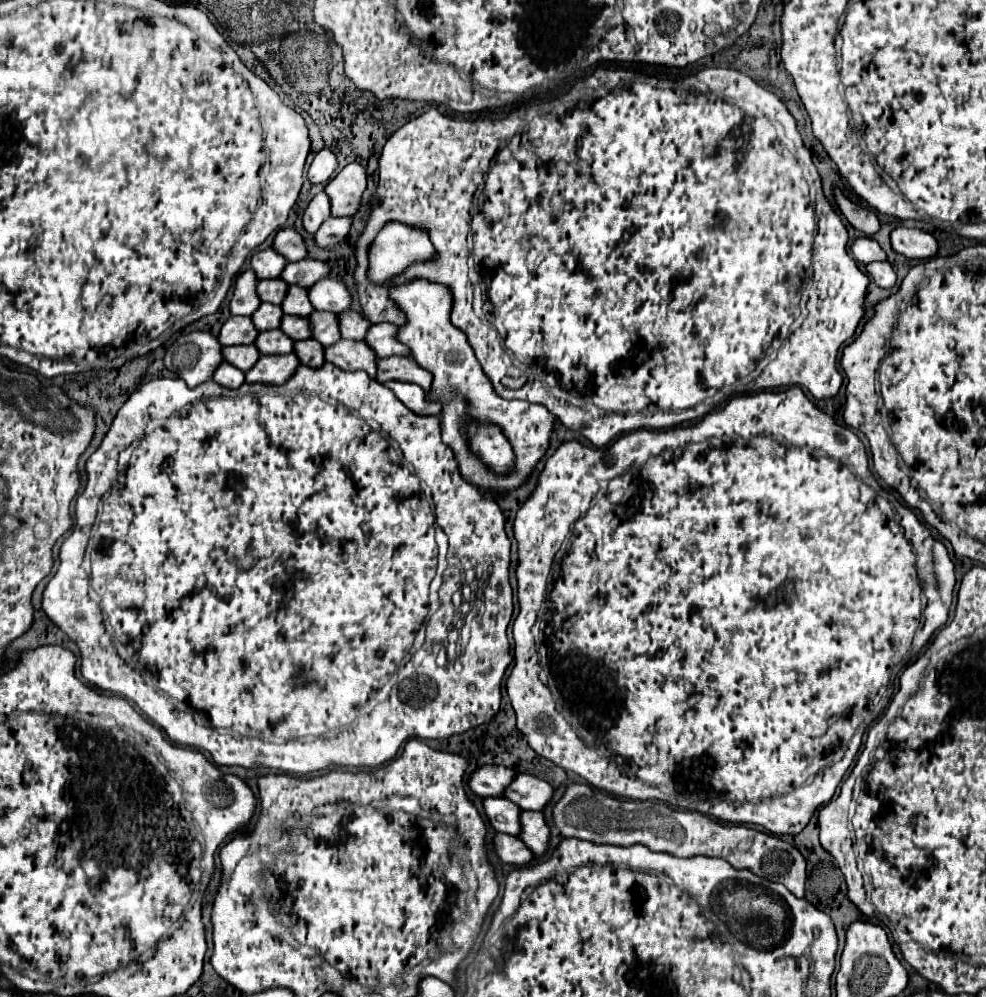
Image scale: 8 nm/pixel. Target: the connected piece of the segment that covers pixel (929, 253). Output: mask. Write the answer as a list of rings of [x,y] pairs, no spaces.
[[[895,228],[891,232],[893,250],[909,260],[925,260],[937,254],[937,240],[919,228]]]

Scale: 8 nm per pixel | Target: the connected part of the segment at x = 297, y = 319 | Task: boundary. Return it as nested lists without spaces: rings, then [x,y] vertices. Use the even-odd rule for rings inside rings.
[[[283,316],[281,330],[283,330],[291,340],[311,338],[311,324],[309,324],[309,318],[303,318],[303,316]]]

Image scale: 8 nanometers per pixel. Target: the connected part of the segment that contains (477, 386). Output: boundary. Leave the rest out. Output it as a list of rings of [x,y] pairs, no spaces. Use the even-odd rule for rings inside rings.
[[[413,280],[405,286],[391,290],[391,298],[401,306],[407,316],[407,326],[399,328],[399,340],[411,348],[413,358],[433,374],[433,390],[427,394],[431,400],[441,400],[441,426],[443,426],[443,440],[449,444],[457,456],[461,466],[461,474],[471,480],[473,484],[481,486],[487,492],[509,492],[521,486],[527,476],[531,474],[537,460],[549,448],[549,436],[555,426],[555,416],[545,406],[531,404],[525,400],[505,400],[495,394],[493,384],[481,372],[481,366],[473,354],[473,348],[467,342],[467,336],[455,328],[449,320],[451,314],[451,292],[447,286],[433,284],[427,280]],[[465,422],[479,422],[479,424],[495,424],[511,442],[515,452],[515,468],[509,476],[497,476],[495,472],[487,470],[487,466],[471,452],[469,440],[463,432]]]

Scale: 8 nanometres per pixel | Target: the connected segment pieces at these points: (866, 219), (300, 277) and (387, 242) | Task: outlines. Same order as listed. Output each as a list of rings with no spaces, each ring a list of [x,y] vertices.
[[[835,190],[835,200],[843,212],[843,216],[849,220],[849,224],[853,228],[857,228],[859,232],[863,232],[865,236],[873,236],[879,228],[881,228],[881,222],[877,218],[877,214],[869,208],[861,208],[857,204],[853,204],[851,200],[847,200],[839,190]]]
[[[305,258],[299,262],[289,262],[285,266],[285,270],[281,272],[281,278],[287,280],[287,284],[297,284],[297,286],[309,288],[317,280],[327,278],[329,272],[331,272],[331,266],[327,262]]]
[[[387,224],[371,244],[369,280],[383,284],[415,260],[431,260],[431,256],[435,256],[435,248],[427,232],[405,224]]]

